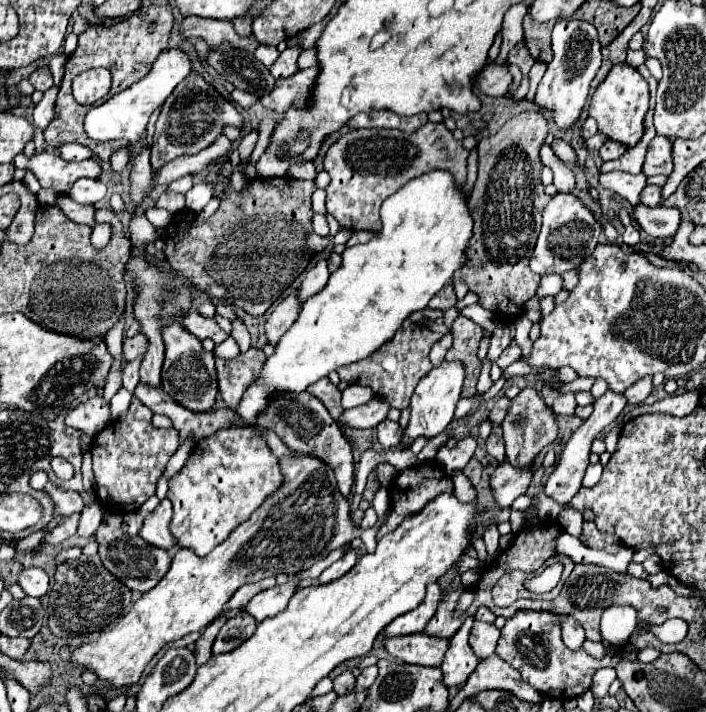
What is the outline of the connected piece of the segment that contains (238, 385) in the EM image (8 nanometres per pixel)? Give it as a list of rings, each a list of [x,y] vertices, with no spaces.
[[[250,348],[234,360],[216,358],[218,392],[230,410],[238,408],[244,390],[250,388],[252,380],[260,376],[264,360],[266,356],[260,348]]]

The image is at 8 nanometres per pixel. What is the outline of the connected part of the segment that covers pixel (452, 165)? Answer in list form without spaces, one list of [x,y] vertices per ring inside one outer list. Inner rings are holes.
[[[428,122],[414,134],[386,128],[350,130],[326,152],[326,172],[330,174],[330,184],[326,186],[326,210],[346,230],[378,232],[378,228],[382,228],[378,214],[380,204],[394,190],[430,168],[446,168],[462,184],[466,182],[466,158],[468,150],[442,122]]]

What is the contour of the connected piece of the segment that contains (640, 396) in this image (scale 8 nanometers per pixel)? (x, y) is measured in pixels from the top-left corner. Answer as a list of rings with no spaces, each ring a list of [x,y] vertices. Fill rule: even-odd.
[[[648,376],[648,378],[638,380],[638,384],[630,386],[630,388],[624,392],[624,396],[626,396],[628,404],[642,404],[642,402],[648,398],[650,392],[652,392],[652,378]]]

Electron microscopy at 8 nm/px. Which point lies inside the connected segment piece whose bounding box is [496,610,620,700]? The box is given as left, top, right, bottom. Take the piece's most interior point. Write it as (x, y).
(531, 641)

